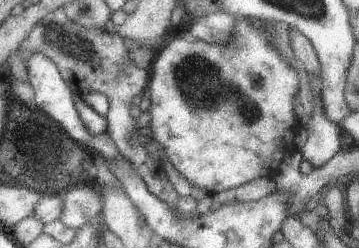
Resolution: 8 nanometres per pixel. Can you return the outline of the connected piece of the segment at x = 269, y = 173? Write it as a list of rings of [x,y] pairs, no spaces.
[[[237,17],[233,34],[226,39],[224,44],[208,43],[198,39],[196,41],[187,41],[184,37],[172,39],[166,47],[160,49],[157,53],[153,64],[149,70],[148,89],[150,89],[150,123],[143,131],[144,137],[149,141],[154,140],[160,143],[166,153],[168,161],[174,165],[174,169],[186,177],[192,185],[204,187],[208,193],[213,195],[232,188],[237,188],[244,183],[252,181],[257,177],[272,177],[279,168],[280,162],[284,156],[292,155],[298,151],[293,139],[298,133],[300,123],[294,113],[294,98],[298,91],[298,74],[296,67],[292,66],[284,56],[273,46],[269,34],[263,29],[258,28],[251,23],[249,19]]]

